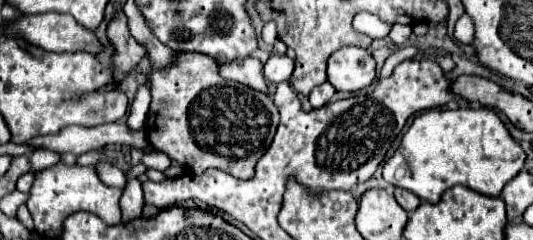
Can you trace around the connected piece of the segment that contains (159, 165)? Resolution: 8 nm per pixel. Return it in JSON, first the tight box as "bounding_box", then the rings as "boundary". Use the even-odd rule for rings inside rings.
{"bounding_box":[141,150,171,172],"boundary":[[[156,150],[150,154],[143,155],[141,162],[146,167],[158,169],[162,172],[171,165],[170,158],[165,153]]]}

